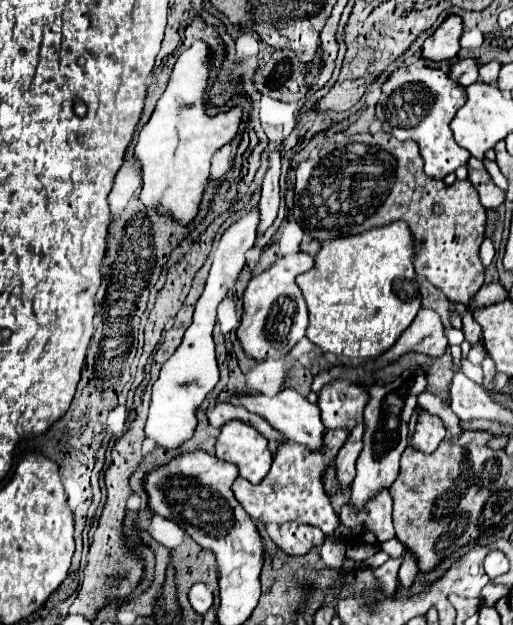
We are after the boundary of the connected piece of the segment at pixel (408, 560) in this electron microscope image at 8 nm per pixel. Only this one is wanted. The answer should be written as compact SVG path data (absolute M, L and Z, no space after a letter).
M407 551L406 554L407 555L403 558L403 563L400 566L398 577L405 589L409 589L418 573L418 566L416 563L417 559L411 555L412 553Z

